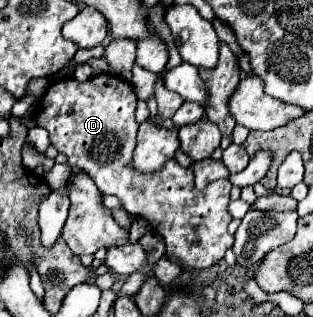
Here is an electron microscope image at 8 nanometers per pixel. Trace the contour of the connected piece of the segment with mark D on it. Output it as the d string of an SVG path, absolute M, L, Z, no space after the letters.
M96 74L86 82L78 82L70 76L56 80L44 92L34 120L48 130L50 142L68 156L72 168L84 170L102 194L114 194L124 210L152 224L166 244L166 254L176 258L182 270L210 268L224 258L224 252L234 242L226 230L232 220L228 214L232 184L224 178L204 190L196 190L192 170L182 168L174 158L158 174L136 174L130 164L138 130L134 110L136 94L126 80L112 74Z

